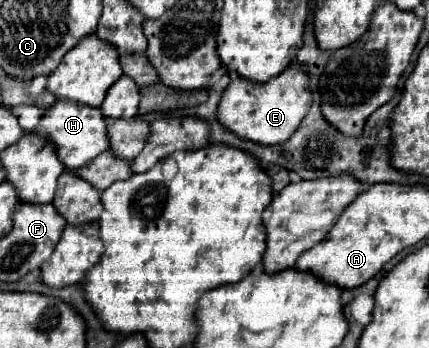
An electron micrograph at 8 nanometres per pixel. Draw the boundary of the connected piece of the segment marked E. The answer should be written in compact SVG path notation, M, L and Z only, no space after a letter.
M292 64L288 66L288 70L284 70L284 74L278 74L276 78L272 78L272 82L266 82L264 86L256 86L246 78L234 76L220 100L218 120L240 138L248 138L260 144L280 144L294 134L310 106L310 74L302 64Z

